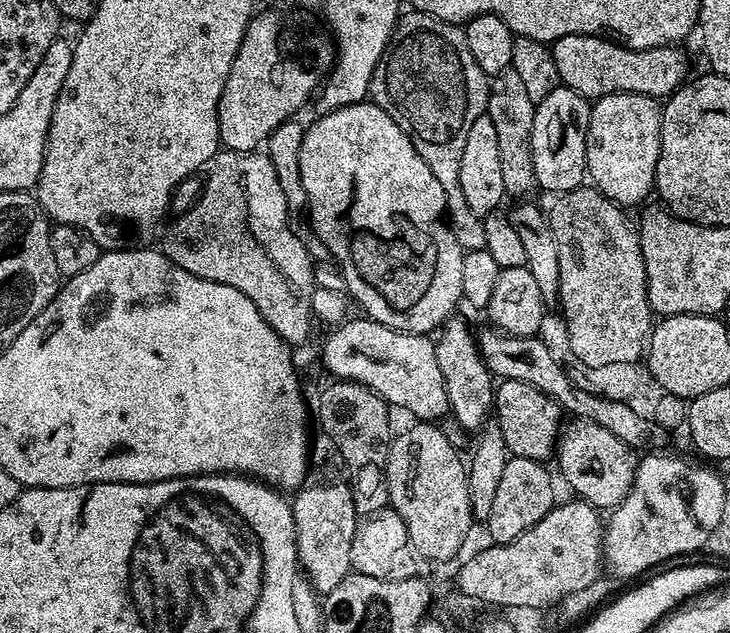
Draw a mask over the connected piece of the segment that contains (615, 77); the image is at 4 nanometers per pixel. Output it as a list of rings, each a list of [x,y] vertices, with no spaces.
[[[566,34],[551,41],[554,66],[558,66],[560,83],[574,90],[589,102],[595,102],[606,94],[633,92],[653,98],[667,98],[685,83],[688,72],[688,56],[683,47],[675,44],[638,50],[602,36]]]

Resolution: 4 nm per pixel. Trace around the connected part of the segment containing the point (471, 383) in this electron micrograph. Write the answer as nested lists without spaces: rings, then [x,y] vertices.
[[[452,314],[444,321],[439,329],[440,337],[435,337],[436,357],[438,358],[438,370],[442,370],[442,382],[446,390],[446,398],[450,409],[451,419],[456,419],[469,434],[475,433],[484,427],[494,408],[494,377],[488,371],[486,362],[480,357],[480,345],[477,333],[468,329],[468,324],[459,314]]]

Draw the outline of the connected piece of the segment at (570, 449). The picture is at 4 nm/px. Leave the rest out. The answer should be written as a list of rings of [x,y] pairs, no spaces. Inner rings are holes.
[[[572,418],[559,433],[554,460],[560,463],[565,482],[576,491],[573,493],[579,499],[597,510],[611,510],[622,502],[622,498],[626,498],[636,477],[638,456],[626,442],[622,442],[622,438],[614,438],[610,430],[602,430],[598,422]]]

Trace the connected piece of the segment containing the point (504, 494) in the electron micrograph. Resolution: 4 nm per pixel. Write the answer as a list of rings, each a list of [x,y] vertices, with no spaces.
[[[512,456],[506,462],[506,470],[502,470],[502,479],[498,482],[498,490],[494,494],[494,506],[490,506],[490,514],[486,521],[488,540],[494,544],[509,544],[518,538],[534,522],[542,522],[546,514],[557,503],[558,497],[552,489],[552,476],[544,469],[539,460]]]

